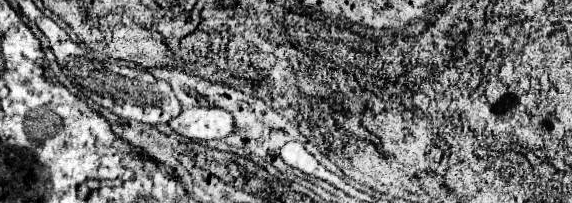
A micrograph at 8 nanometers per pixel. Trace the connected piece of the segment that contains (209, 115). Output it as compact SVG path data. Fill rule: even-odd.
M187 108L169 126L189 140L221 140L235 132L233 116L223 108Z

